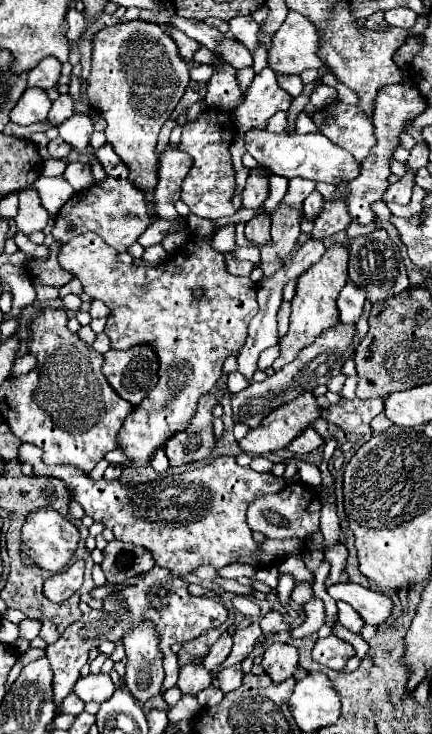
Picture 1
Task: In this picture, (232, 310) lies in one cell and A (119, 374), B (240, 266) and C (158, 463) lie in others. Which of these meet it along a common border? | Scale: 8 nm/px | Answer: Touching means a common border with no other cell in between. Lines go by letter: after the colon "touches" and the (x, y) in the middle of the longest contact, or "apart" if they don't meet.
A: touches (158, 366)
B: touches (229, 271)
C: touches (155, 451)

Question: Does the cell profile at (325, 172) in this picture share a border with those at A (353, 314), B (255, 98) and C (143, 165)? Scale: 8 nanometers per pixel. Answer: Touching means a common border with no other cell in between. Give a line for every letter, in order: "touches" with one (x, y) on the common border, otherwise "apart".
A: apart
B: touches (254, 126)
C: apart

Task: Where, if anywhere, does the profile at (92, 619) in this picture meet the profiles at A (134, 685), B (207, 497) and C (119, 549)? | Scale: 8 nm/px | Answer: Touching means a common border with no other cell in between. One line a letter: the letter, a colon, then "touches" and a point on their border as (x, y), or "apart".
A: touches (157, 646)
B: touches (171, 571)
C: touches (149, 569)

